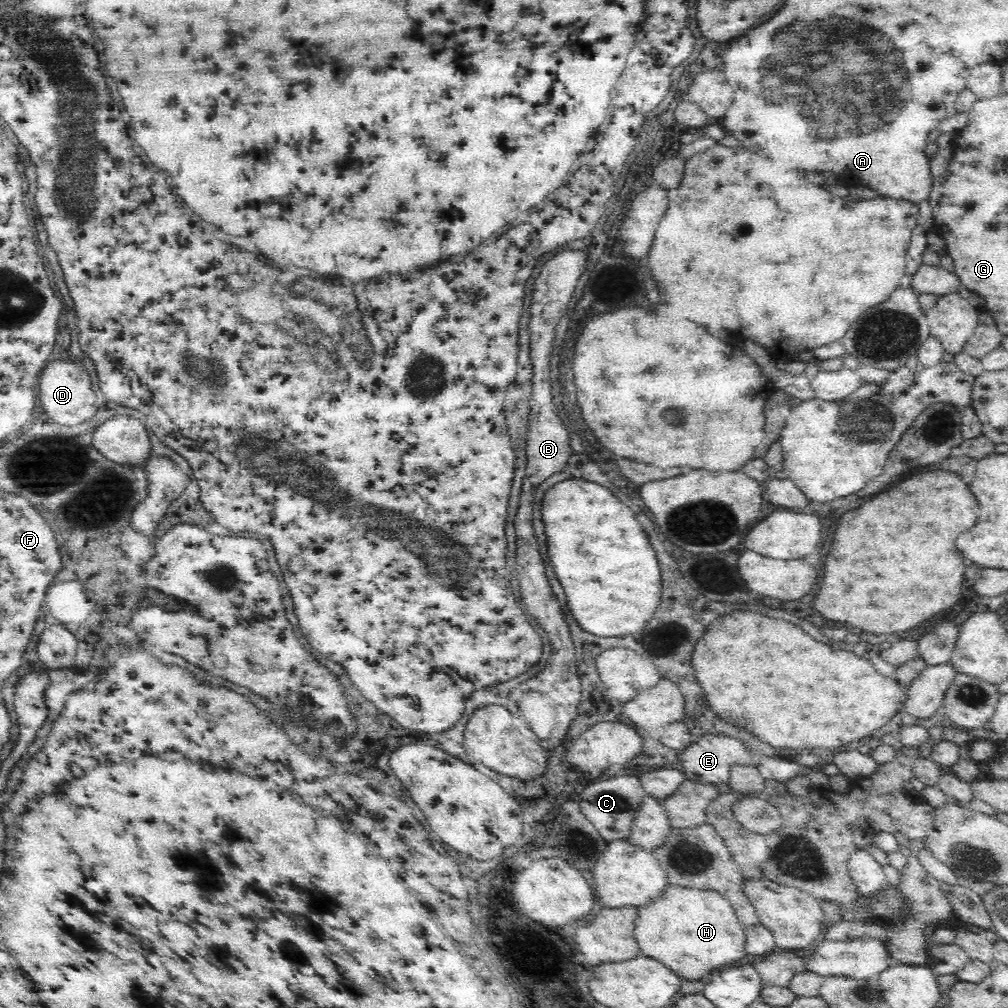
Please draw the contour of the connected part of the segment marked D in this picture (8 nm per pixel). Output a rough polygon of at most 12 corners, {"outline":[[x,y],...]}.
{"outline":[[50,362],[40,404],[58,424],[89,421],[99,405],[90,376],[74,362]]}

